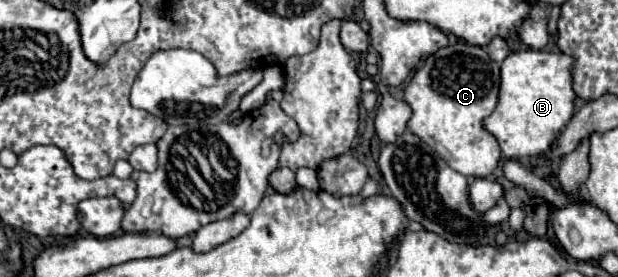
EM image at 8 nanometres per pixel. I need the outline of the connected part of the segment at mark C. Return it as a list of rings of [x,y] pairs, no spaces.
[[[457,41],[455,45],[443,47],[431,57],[425,59],[423,67],[411,77],[403,91],[403,101],[411,107],[413,115],[407,121],[407,127],[411,133],[415,133],[423,143],[427,143],[435,153],[455,171],[459,171],[465,177],[487,177],[493,173],[501,159],[501,149],[497,139],[483,129],[483,119],[491,115],[491,111],[497,105],[497,93],[499,93],[499,63],[491,61],[489,55],[483,51],[483,47],[469,45],[463,41]]]

